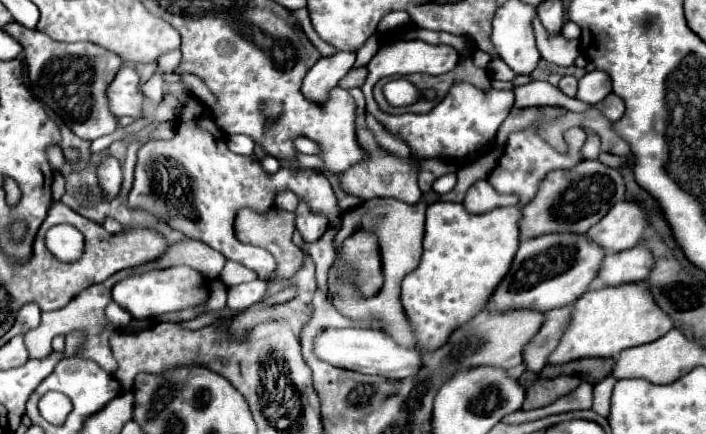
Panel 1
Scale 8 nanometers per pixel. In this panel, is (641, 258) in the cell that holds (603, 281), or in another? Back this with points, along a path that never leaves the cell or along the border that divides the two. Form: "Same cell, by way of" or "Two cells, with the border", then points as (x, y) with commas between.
Same cell, by way of (622, 262)

